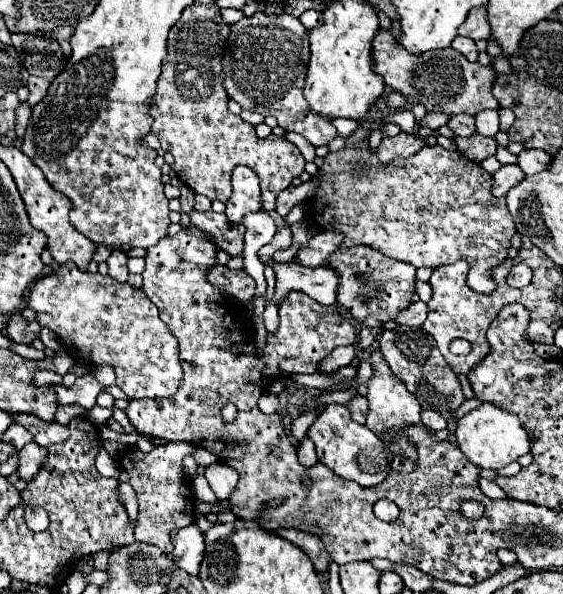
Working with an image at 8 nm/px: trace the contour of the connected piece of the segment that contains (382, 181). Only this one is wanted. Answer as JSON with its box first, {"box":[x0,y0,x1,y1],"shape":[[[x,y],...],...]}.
{"box":[311,127,515,293],"shape":[[[363,127],[355,129],[345,139],[345,149],[339,153],[329,153],[319,171],[323,171],[321,187],[311,199],[313,221],[327,231],[345,233],[343,247],[369,245],[387,257],[405,261],[419,267],[441,267],[465,259],[471,265],[467,283],[478,293],[491,293],[495,283],[491,277],[493,265],[507,259],[507,249],[511,247],[511,237],[515,235],[515,223],[507,209],[505,197],[495,197],[491,193],[493,175],[487,173],[479,163],[467,159],[459,151],[445,149],[441,145],[423,147],[409,159],[395,159],[389,165],[381,165],[377,157],[369,151],[367,133]]]}

